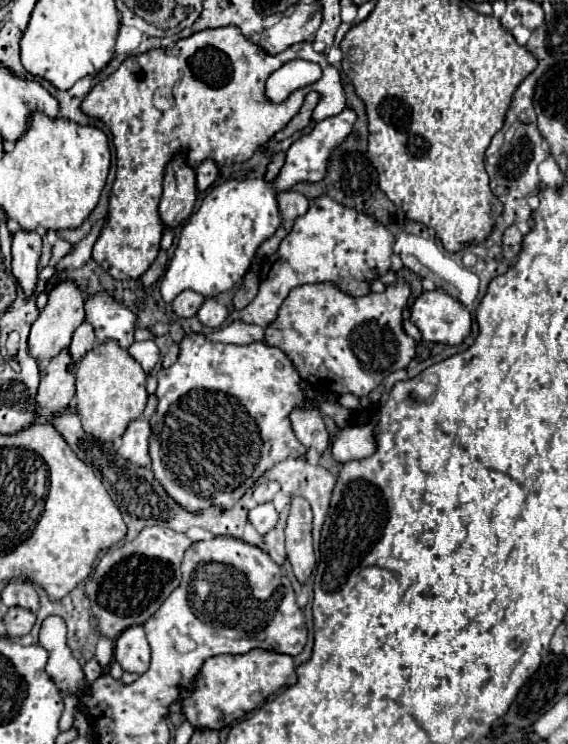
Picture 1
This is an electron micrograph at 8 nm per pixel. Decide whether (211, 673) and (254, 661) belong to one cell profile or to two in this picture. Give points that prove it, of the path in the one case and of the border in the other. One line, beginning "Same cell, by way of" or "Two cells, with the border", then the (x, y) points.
Same cell, by way of (233, 666)

